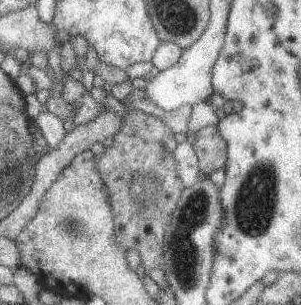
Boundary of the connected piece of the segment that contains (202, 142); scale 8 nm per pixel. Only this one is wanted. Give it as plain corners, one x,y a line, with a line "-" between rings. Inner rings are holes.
216,125
196,130
193,148
198,160
198,170
205,176
223,168
226,159
225,141
219,136

